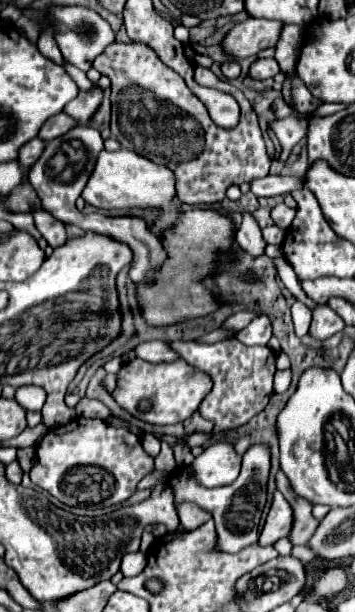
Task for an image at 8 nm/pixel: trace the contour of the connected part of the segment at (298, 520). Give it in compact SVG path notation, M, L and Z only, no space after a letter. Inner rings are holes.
M279 470L277 474L277 488L281 490L281 494L285 496L285 500L291 504L293 508L293 528L291 532L287 534L289 542L293 546L299 546L299 544L305 544L309 534L313 534L315 526L319 524L313 516L311 516L311 504L307 500L301 500L295 496L295 492L289 488L289 482L285 480L285 474Z

